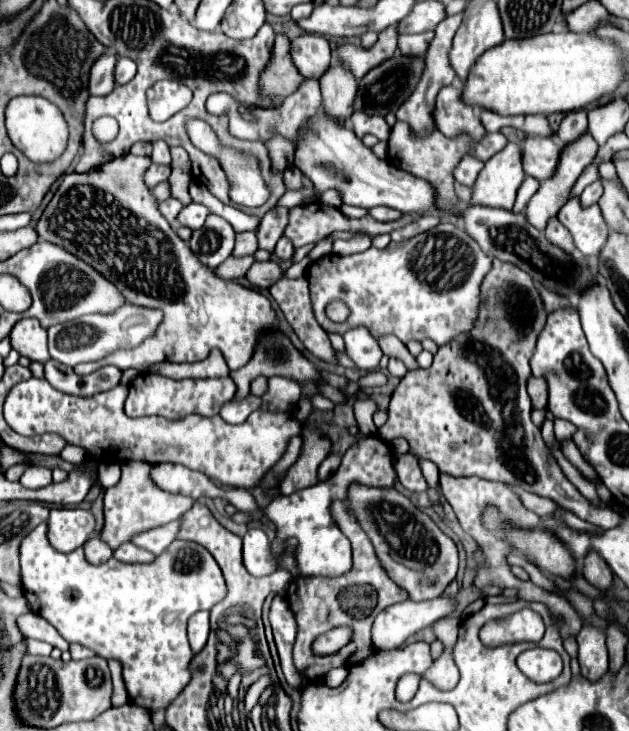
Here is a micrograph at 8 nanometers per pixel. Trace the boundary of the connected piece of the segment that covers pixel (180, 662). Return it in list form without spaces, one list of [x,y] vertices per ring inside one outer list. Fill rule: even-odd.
[[[42,522],[22,540],[20,568],[24,574],[24,596],[32,610],[48,620],[66,642],[82,644],[106,660],[118,660],[124,670],[130,700],[150,710],[166,708],[192,678],[190,662],[194,652],[190,652],[186,638],[188,618],[198,610],[210,610],[226,596],[226,584],[216,560],[206,548],[186,540],[174,540],[150,564],[124,564],[110,558],[108,562],[94,566],[84,558],[82,548],[70,554],[54,550],[48,542],[48,524]]]

